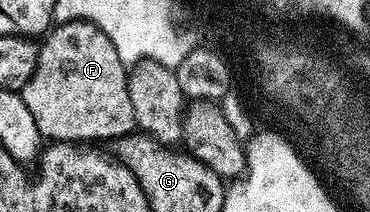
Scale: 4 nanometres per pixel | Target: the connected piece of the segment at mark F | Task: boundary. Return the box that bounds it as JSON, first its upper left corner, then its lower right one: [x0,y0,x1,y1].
[19,21,136,143]

